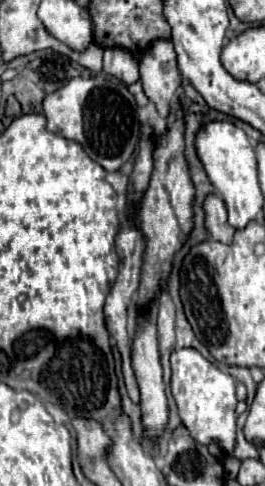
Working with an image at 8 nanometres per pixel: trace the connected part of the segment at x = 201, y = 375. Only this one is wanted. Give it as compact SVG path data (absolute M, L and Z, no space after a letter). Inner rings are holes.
M179 348L171 352L171 394L179 408L179 418L187 426L193 440L209 446L217 442L221 450L233 456L235 448L235 378L213 366L195 348Z

